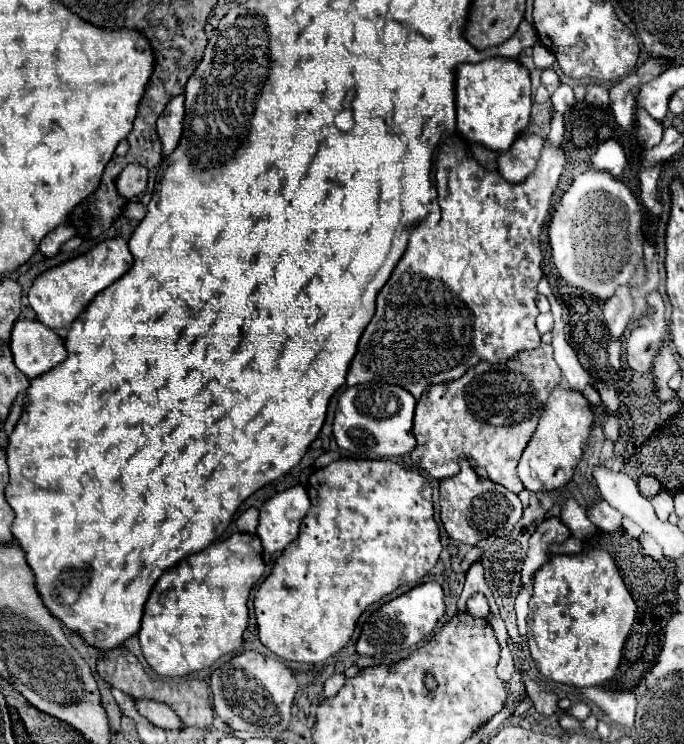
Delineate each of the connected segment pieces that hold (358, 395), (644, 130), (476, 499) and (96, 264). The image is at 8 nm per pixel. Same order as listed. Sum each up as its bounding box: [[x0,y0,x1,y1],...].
[[334,382,416,458],[636,108,664,148],[440,456,522,546],[28,238,134,328]]

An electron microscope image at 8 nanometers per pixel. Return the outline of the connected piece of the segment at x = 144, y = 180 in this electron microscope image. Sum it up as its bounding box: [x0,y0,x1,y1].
[116,164,148,198]

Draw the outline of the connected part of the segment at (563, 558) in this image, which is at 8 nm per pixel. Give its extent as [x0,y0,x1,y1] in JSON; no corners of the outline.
[528,550,636,688]

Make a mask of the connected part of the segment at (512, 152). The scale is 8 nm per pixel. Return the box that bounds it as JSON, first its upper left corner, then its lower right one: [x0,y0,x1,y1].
[498,134,544,184]

